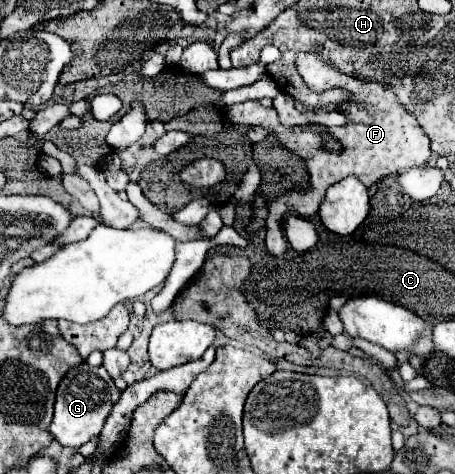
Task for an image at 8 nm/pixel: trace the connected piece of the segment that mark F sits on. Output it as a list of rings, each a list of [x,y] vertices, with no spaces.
[[[301,52],[301,56],[297,56],[297,70],[305,78],[305,82],[309,86],[313,86],[313,90],[317,90],[317,92],[323,92],[329,88],[343,88],[349,94],[347,100],[337,104],[337,112],[347,116],[347,124],[327,130],[327,136],[337,140],[343,146],[343,152],[325,150],[321,132],[315,132],[311,128],[301,128],[301,126],[285,128],[279,122],[279,114],[273,106],[263,108],[259,102],[243,102],[243,104],[233,104],[233,106],[221,108],[221,116],[225,122],[245,124],[245,126],[263,126],[287,150],[295,152],[307,164],[307,172],[309,172],[309,186],[307,188],[289,190],[283,196],[269,200],[267,246],[269,246],[269,252],[273,256],[283,254],[287,248],[285,230],[283,230],[285,218],[291,214],[297,214],[301,218],[313,216],[317,212],[323,196],[325,196],[325,190],[331,184],[343,180],[345,176],[357,176],[367,188],[371,188],[373,184],[381,182],[389,174],[395,174],[399,170],[413,168],[413,166],[415,168],[423,166],[431,156],[427,134],[419,126],[417,118],[401,106],[401,102],[397,100],[397,96],[393,94],[391,88],[385,88],[377,82],[365,82],[365,80],[357,80],[351,76],[343,76],[341,72],[337,72],[329,62],[325,62],[317,54]]]

